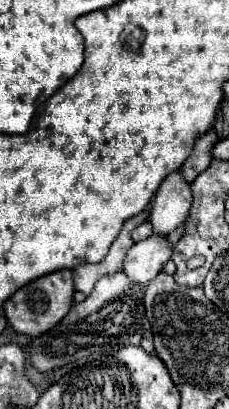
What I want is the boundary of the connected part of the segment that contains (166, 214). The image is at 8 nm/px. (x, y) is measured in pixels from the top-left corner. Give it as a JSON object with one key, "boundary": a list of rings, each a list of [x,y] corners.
{"boundary":[[[180,170],[166,176],[160,190],[156,192],[154,206],[150,212],[150,224],[156,232],[168,234],[178,228],[186,218],[192,206],[190,184],[182,178]]]}

